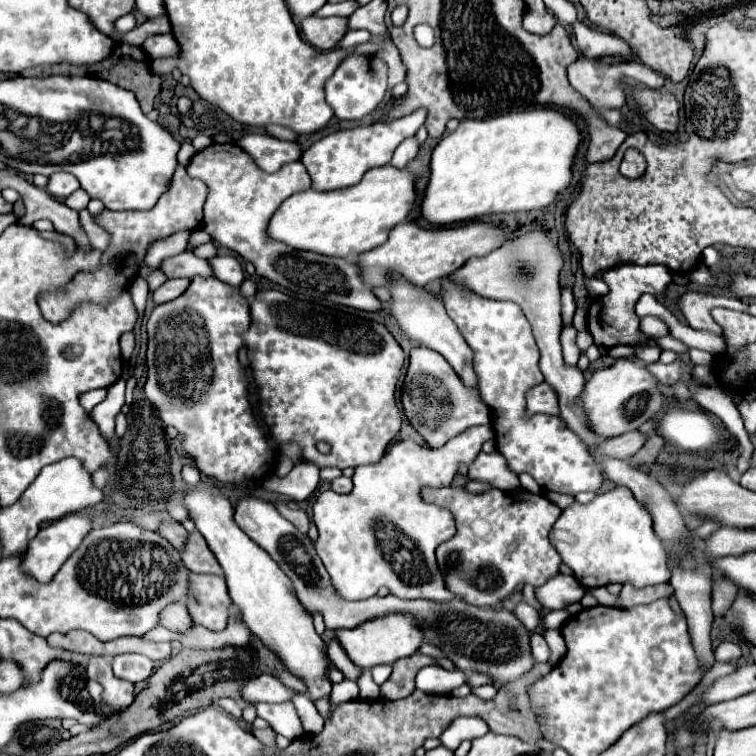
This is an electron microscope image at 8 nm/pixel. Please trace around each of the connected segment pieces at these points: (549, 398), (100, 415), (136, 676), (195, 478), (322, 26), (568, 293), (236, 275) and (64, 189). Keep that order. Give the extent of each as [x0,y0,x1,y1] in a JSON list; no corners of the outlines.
[[526,384,558,416],[90,380,124,456],[112,654,154,682],[182,464,200,486],[302,16,348,50],[562,288,576,324],[208,256,244,286],[46,172,80,198]]

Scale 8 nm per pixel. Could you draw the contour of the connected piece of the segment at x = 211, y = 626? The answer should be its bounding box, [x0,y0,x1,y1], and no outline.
[188,574,232,630]

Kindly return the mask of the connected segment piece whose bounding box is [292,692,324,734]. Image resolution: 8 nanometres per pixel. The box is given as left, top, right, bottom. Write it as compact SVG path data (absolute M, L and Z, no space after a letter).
M296 692L292 704L294 704L296 710L298 710L298 716L300 716L300 720L302 720L304 732L306 732L306 734L318 734L318 730L322 730L322 726L324 726L324 718L318 714L314 702L312 702L306 694Z

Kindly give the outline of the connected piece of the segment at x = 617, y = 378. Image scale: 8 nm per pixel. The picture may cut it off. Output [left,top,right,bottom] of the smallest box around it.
[580,358,664,438]

